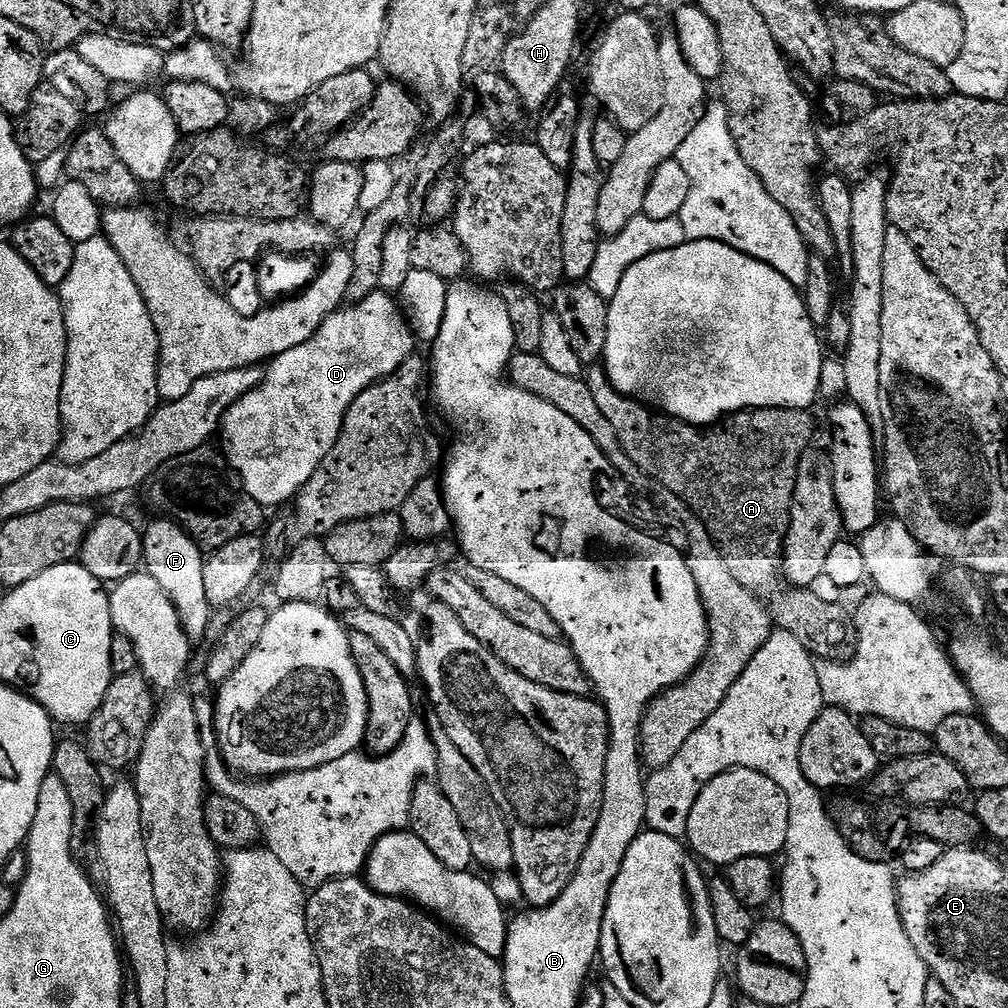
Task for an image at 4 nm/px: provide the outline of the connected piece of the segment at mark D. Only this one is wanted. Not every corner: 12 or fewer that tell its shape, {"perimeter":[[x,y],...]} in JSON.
{"perimeter":[[387,291],[341,306],[224,416],[254,502],[289,503],[354,398],[418,341]]}

